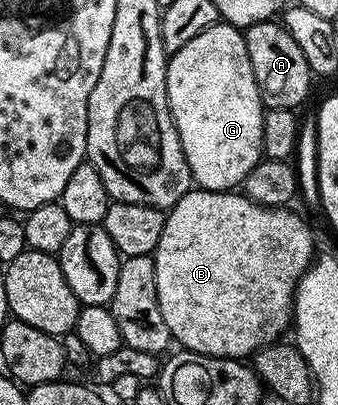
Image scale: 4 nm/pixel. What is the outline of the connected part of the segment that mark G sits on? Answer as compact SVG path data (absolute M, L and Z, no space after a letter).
M225 22L213 24L212 26L208 26L208 30L196 34L196 38L192 38L192 42L188 42L188 46L180 46L180 50L172 53L166 62L166 97L168 98L170 113L174 119L174 125L180 134L180 146L184 150L184 158L190 167L191 181L197 187L205 188L208 192L225 192L237 189L245 181L246 175L256 167L258 161L263 159L264 156L262 150L264 105L262 103L262 94L258 91L258 83L252 74L252 62L248 58L248 46L246 45L243 29L236 28L233 24Z

